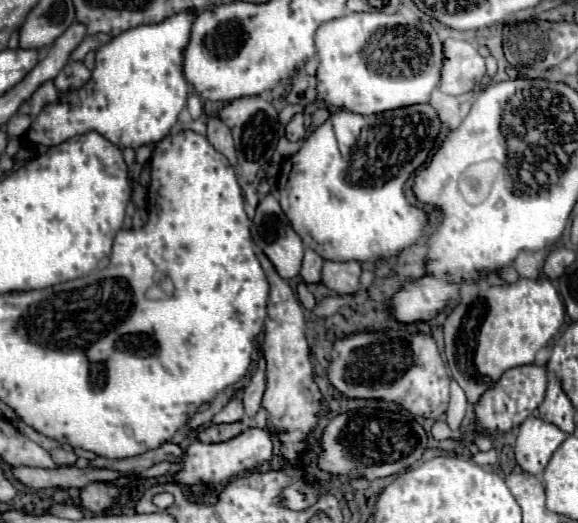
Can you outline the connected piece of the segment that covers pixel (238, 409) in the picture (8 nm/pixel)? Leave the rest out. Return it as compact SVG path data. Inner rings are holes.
M234 398L234 400L230 400L230 402L212 418L212 422L214 422L214 424L230 424L230 422L242 420L242 416L244 416L242 400L240 400L240 398Z

